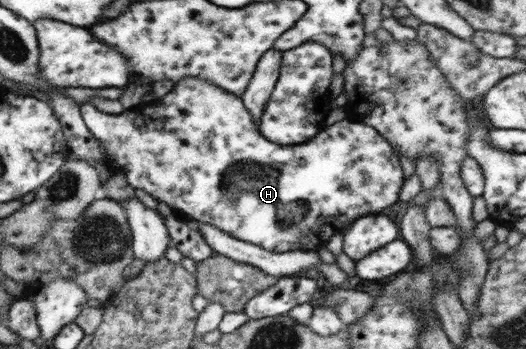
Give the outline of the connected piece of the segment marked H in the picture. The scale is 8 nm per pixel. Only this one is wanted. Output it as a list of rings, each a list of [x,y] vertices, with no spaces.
[[[186,78],[178,81],[169,93],[151,104],[141,105],[135,110],[127,110],[120,115],[108,115],[96,109],[93,105],[85,103],[81,105],[81,116],[86,128],[96,140],[103,145],[102,154],[108,158],[108,168],[113,175],[124,174],[134,190],[141,188],[157,201],[169,204],[173,210],[185,212],[200,223],[210,224],[224,233],[254,244],[274,253],[290,251],[312,251],[318,250],[324,244],[328,244],[330,234],[343,234],[355,222],[356,219],[367,214],[381,214],[383,209],[390,208],[393,204],[400,202],[398,194],[403,184],[403,170],[399,157],[395,154],[392,144],[388,143],[374,128],[366,124],[354,124],[348,119],[336,122],[332,126],[321,129],[314,139],[306,144],[296,146],[280,146],[266,141],[256,128],[255,121],[250,116],[240,97],[220,89],[219,85],[201,78]]]

